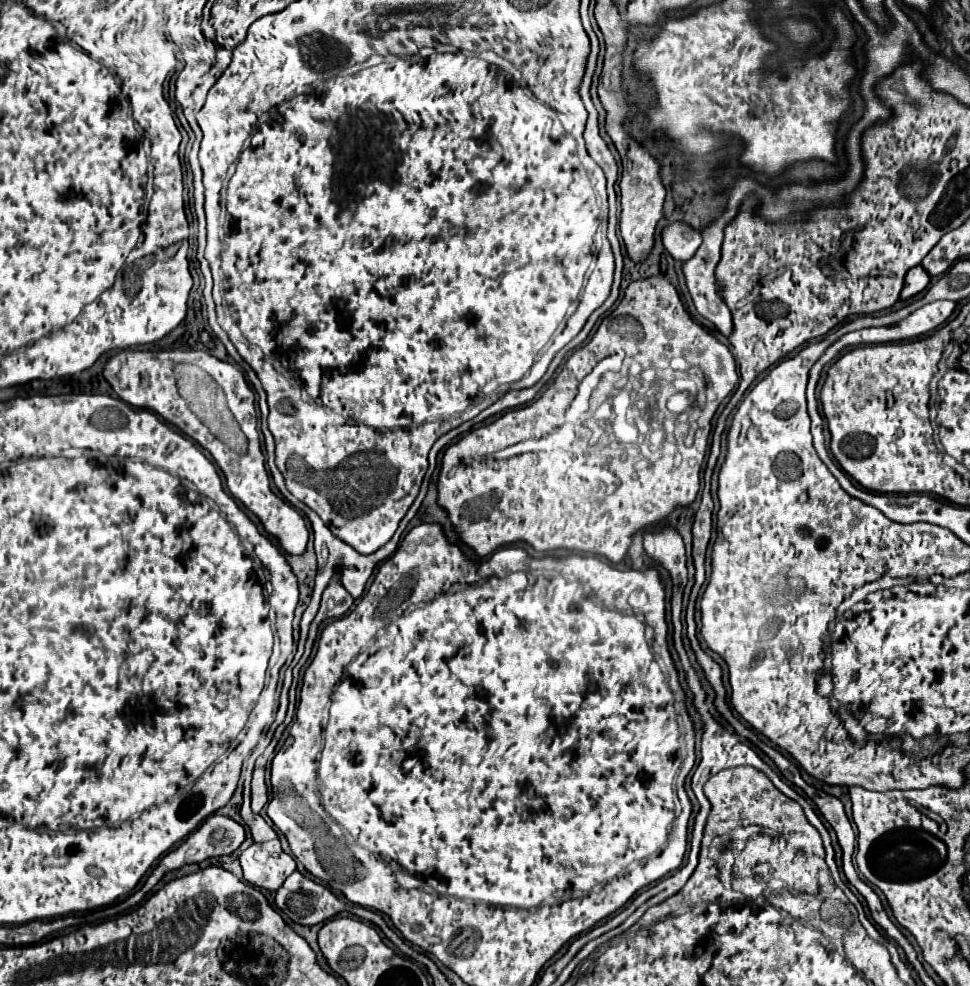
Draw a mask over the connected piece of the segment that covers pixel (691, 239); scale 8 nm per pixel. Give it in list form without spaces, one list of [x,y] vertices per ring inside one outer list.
[[[675,222],[663,230],[663,246],[675,260],[685,262],[701,246],[701,234],[683,222]]]

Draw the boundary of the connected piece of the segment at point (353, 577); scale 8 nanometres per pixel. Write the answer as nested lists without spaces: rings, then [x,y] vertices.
[[[307,514],[307,518],[309,518],[309,522],[311,522],[313,536],[315,536],[315,554],[317,554],[317,562],[319,562],[317,576],[331,576],[331,572],[333,572],[333,570],[339,570],[339,566],[341,566],[339,582],[343,584],[343,588],[345,588],[353,598],[359,598],[359,596],[363,594],[365,584],[367,584],[367,580],[371,578],[375,566],[377,566],[379,562],[383,562],[385,558],[389,558],[389,556],[395,552],[395,548],[399,546],[399,534],[397,534],[397,536],[393,536],[383,548],[379,548],[377,552],[373,552],[371,556],[361,556],[361,554],[355,552],[351,546],[347,546],[343,540],[335,538],[335,536],[331,534],[331,530],[323,524],[323,520],[321,520],[317,514]]]

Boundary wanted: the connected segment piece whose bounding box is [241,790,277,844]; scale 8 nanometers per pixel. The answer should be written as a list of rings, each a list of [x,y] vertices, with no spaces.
[[[245,790],[245,802],[241,806],[241,816],[243,816],[245,824],[249,826],[249,834],[251,834],[253,842],[259,842],[261,844],[261,842],[267,842],[267,840],[275,840],[277,838],[275,830],[259,814],[255,814],[251,810],[251,806],[249,806],[249,792],[247,790]]]

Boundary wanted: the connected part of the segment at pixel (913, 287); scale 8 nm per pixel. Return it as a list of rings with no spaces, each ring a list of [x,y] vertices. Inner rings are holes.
[[[921,266],[911,268],[911,270],[907,272],[907,276],[905,276],[905,286],[903,286],[903,290],[901,290],[901,298],[907,300],[907,298],[923,292],[923,290],[927,288],[929,280],[931,280],[929,274],[927,274]]]

